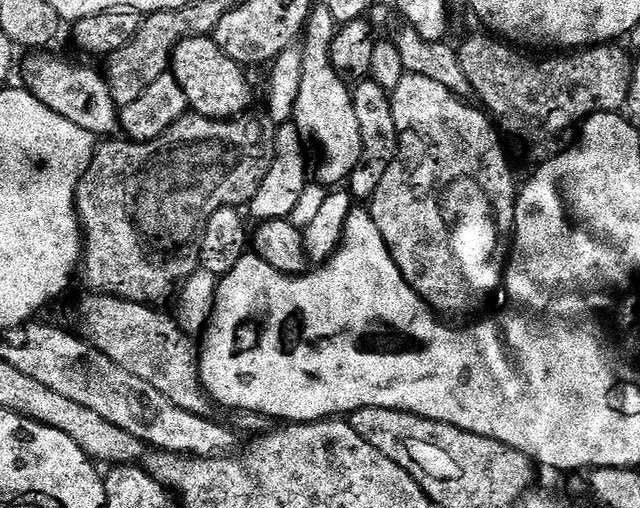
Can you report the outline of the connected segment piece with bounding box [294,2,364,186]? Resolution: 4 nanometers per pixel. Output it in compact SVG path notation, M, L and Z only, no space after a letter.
M326 2L313 3L312 13L308 15L307 25L302 33L304 62L302 64L302 86L298 93L294 123L305 137L310 138L320 147L320 165L316 168L315 179L324 186L340 186L351 177L354 169L360 167L364 155L362 134L358 130L358 118L354 115L352 88L332 64L332 43L336 37L338 25L330 6Z

